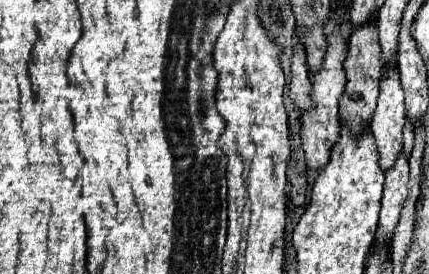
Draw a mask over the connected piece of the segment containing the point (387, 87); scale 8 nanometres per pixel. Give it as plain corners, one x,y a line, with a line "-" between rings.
390,69
380,79
380,99
370,121
370,131
376,139
380,169
390,169
402,151
402,129
406,123
404,91
396,69

